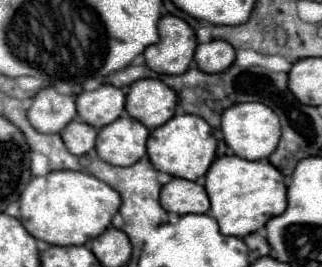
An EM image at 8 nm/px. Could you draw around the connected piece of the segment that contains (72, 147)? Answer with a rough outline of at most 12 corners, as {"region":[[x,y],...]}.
{"region":[[69,122],[61,138],[67,150],[83,156],[95,148],[97,130]]}

